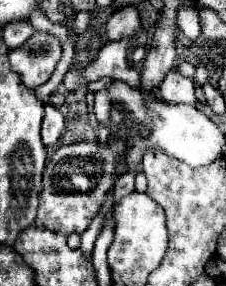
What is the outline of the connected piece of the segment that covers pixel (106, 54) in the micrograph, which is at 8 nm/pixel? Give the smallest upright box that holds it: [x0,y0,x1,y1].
[65,40,139,90]

